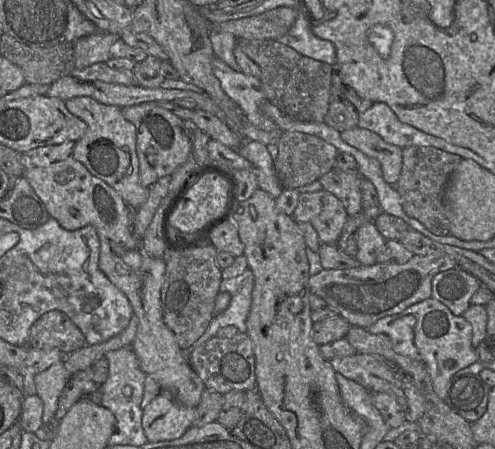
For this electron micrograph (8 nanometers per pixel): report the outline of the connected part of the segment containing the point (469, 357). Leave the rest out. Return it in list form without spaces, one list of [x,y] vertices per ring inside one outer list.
[[[433,297],[413,304],[398,314],[379,319],[368,327],[368,331],[386,334],[396,353],[421,361],[429,372],[434,392],[443,401],[446,386],[454,374],[478,361],[476,349],[471,344],[471,324],[462,315],[454,315]]]

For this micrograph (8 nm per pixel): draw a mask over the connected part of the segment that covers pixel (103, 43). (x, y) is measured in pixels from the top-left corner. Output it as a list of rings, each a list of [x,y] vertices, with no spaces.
[[[97,32],[82,37],[73,43],[74,67],[83,69],[95,63],[106,63],[110,58],[110,47],[118,39],[114,34]]]

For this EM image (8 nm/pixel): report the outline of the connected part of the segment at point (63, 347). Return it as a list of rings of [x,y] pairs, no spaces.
[[[59,310],[40,316],[31,326],[29,348],[35,350],[58,349],[68,355],[86,345],[85,336],[70,318]]]

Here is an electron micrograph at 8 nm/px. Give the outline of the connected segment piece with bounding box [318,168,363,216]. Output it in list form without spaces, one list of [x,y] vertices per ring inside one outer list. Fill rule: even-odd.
[[[333,168],[319,182],[323,189],[336,196],[343,204],[348,216],[361,212],[361,175],[358,171],[341,171]]]

